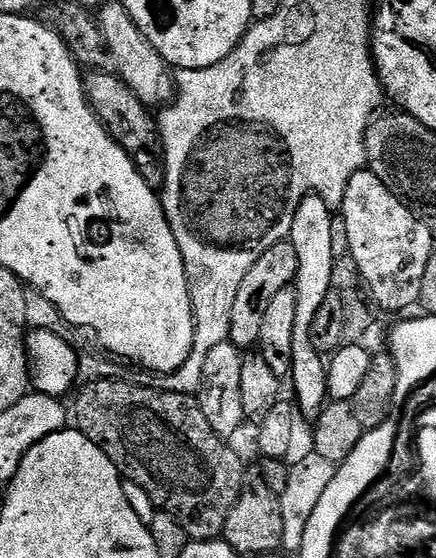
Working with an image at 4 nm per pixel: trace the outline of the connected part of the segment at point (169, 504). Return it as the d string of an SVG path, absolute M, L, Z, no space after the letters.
M96 378L88 380L84 387L79 387L80 395L76 398L74 426L80 430L98 448L110 456L114 468L118 468L120 477L125 482L138 484L146 496L156 505L157 511L174 516L178 524L194 542L211 542L224 533L226 516L230 508L244 491L244 462L228 447L229 443L210 428L210 420L200 407L199 397L182 392L152 390L147 384L131 386L120 378Z

